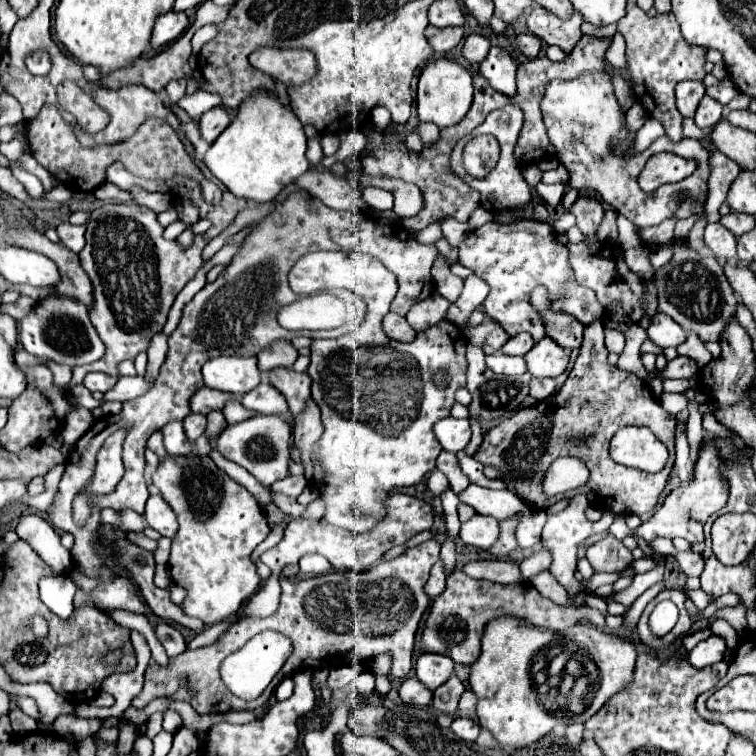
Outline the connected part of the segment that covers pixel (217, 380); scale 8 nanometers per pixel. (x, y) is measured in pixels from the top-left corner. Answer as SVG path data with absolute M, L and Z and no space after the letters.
M217 356L203 364L203 382L207 388L245 394L261 382L261 374L255 358Z

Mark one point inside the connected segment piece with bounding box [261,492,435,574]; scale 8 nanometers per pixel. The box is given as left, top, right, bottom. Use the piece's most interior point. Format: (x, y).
(406, 515)

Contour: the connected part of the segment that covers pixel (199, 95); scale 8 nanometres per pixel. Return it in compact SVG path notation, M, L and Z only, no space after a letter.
M197 90L191 96L183 96L177 102L177 106L183 108L191 118L199 118L203 112L207 112L219 104L221 104L221 96L211 94L211 92L203 92L203 90Z

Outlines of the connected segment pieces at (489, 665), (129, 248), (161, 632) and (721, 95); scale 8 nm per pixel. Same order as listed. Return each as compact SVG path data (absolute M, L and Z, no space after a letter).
M509 614L499 616L493 622L487 622L481 656L471 666L469 684L471 690L479 696L479 724L487 728L499 746L509 754L543 738L555 726L555 716L549 716L549 712L539 706L533 696L531 665L527 665L537 651L549 644L548 631L543 633L544 637L541 638L541 630L533 624L525 624L525 620L513 618Z
M103 204L91 212L91 220L87 224L87 244L79 252L79 260L93 284L93 304L89 308L89 318L99 338L105 342L107 352L91 366L73 368L73 384L81 384L87 372L119 376L119 362L133 360L139 352L149 348L151 338L161 332L175 296L205 266L205 260L201 258L205 244L207 240L203 234L197 234L189 248L183 248L179 242L165 240L157 214L145 206Z
M159 624L159 626L155 626L155 634L157 634L159 642L165 646L169 658L175 658L187 650L185 640L177 628L173 628L169 624Z
M725 76L717 86L711 86L711 88L707 88L707 94L711 96L711 98L715 98L715 100L719 100L721 104L727 104L727 102L731 102L737 94L739 94L739 90L737 90L737 86L735 86L735 82L731 82L733 78L731 76Z

